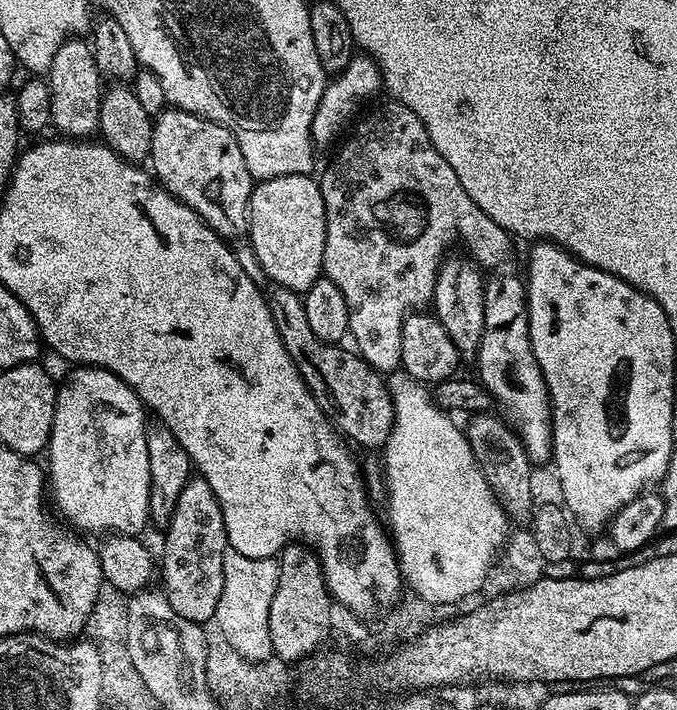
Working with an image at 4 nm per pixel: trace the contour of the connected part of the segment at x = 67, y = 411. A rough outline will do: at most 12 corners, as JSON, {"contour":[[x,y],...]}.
{"contour":[[110,370],[56,394],[51,503],[81,533],[150,524],[145,406]]}

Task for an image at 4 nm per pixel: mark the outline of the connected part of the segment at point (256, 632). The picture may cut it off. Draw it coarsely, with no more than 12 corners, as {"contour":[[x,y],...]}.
{"contour":[[222,558],[215,627],[242,658],[267,661],[280,565]]}

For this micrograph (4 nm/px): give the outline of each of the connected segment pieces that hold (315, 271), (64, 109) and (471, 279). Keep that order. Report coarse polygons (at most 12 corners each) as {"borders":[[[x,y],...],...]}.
{"borders":[[[311,175],[261,180],[247,239],[273,285],[321,279],[326,210]],[[91,43],[58,46],[46,73],[51,127],[100,130],[102,77]],[[467,255],[441,260],[430,305],[461,357],[480,351],[485,277]]]}

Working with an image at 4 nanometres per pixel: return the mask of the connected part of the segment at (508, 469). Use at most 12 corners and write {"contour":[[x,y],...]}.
{"contour":[[467,417],[470,450],[513,525],[527,525],[533,461],[512,425]]}

